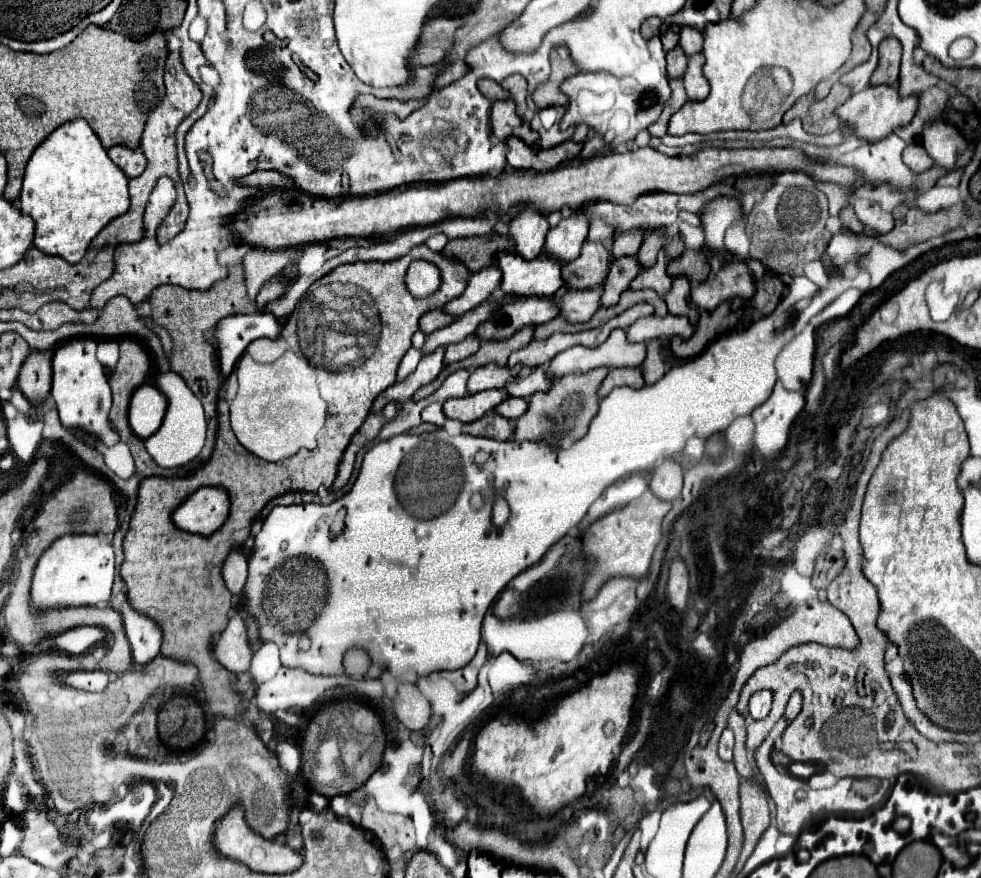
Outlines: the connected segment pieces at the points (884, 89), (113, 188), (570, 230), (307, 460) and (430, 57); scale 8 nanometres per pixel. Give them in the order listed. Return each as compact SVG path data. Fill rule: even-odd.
M869 85L863 91L851 95L837 109L837 115L839 115L839 119L857 127L857 137L863 137L869 141L879 141L879 139L891 135L897 127L907 125L913 119L913 115L917 113L917 105L919 105L919 99L915 95L901 97L897 85L895 87L893 85L879 85L879 87Z
M85 119L59 125L31 155L23 191L21 211L35 221L33 245L47 255L79 263L93 237L115 217L129 209L129 177L109 159L99 137Z
M571 213L563 217L557 227L549 229L545 253L563 263L569 263L575 257L579 257L589 233L589 223L591 221L585 213Z
M425 243L419 247L413 247L407 255L393 259L389 263L347 263L325 277L321 277L317 283L353 283L375 299L375 305L379 309L379 317L383 321L381 337L377 341L375 353L361 365L343 373L331 373L319 369L317 383L323 393L337 393L337 401L331 401L331 415L327 427L319 433L317 439L319 445L315 451L303 449L289 459L267 463L253 453L249 453L233 435L229 425L229 403L223 399L225 393L221 391L217 413L219 413L219 431L217 431L217 443L211 459L193 475L189 477L147 477L139 485L139 501L135 515L129 525L129 533L123 541L125 551L125 563L121 567L121 577L127 585L127 599L129 605L151 617L161 629L163 629L163 647L161 655L177 659L177 661L189 661L195 663L199 669L199 695L203 695L203 659L199 659L199 645L203 645L203 635L213 635L225 629L227 625L227 613L231 609L231 593L223 583L221 577L221 565L223 559L237 549L237 545L245 545L245 541L251 535L251 525L255 521L255 515L261 513L261 509L275 497L287 491L309 491L315 493L319 487L329 489L337 477L337 467L341 463L343 451L347 449L351 437L361 427L365 417L371 411L371 405L379 393L383 393L387 387L395 383L395 373L399 367L399 361L411 347L411 337L419 329L419 317L427 311L439 309L447 305L453 297L459 297L469 281L471 273L461 261L451 261L451 257L443 257L441 253L433 253ZM425 259L439 267L441 273L441 287L425 297L415 299L407 285L405 285L405 273L411 261ZM203 485L223 485L225 491L231 495L231 515L225 521L223 529L217 531L217 535L201 537L191 535L187 531L181 531L173 525L171 513L173 509L187 499L193 491L197 491Z
M437 17L425 25L423 39L417 45L417 53L413 55L413 63L419 65L437 65L445 59L445 53L451 51L455 43L455 31L461 27L461 19L445 19Z

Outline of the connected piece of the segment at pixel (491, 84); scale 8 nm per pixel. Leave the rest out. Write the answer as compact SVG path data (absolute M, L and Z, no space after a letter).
M481 79L481 81L477 83L477 87L479 87L479 91L481 91L487 99L491 99L491 101L509 97L509 91L505 91L499 83L495 83L495 81L491 81L491 79Z

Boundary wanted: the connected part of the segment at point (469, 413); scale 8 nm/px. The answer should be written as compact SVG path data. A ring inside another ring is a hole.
M487 389L475 395L465 395L461 399L449 399L443 405L443 411L449 419L457 419L461 423L471 423L483 417L487 411L495 409L503 399L507 399L505 389Z

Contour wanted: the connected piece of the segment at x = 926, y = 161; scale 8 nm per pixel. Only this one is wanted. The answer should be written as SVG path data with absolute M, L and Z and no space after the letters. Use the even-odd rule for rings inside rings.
M911 143L911 145L907 145L905 151L903 151L903 161L907 163L907 167L909 167L915 175L919 175L919 173L923 173L923 171L927 171L927 169L931 169L931 167L935 165L935 163L931 161L931 157L927 155L927 151L923 149L921 143Z

